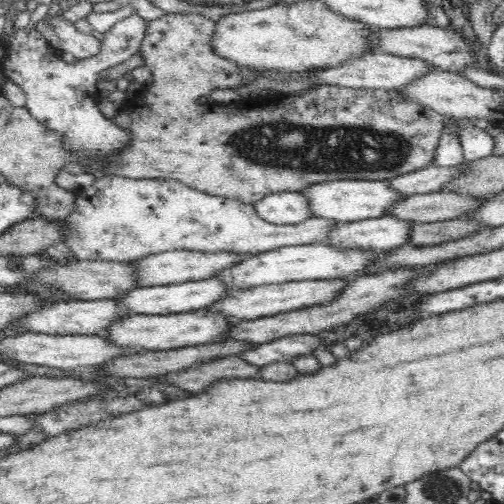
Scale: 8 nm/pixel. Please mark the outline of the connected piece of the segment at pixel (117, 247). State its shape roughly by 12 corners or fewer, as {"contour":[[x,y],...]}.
{"contour":[[95,178],[63,219],[78,261],[324,243],[179,180]]}

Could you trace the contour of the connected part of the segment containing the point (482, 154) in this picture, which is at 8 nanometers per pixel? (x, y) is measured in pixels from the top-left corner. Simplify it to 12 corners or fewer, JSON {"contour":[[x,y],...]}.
{"contour":[[446,117],[459,134],[466,161],[489,157],[494,138],[470,119]]}

